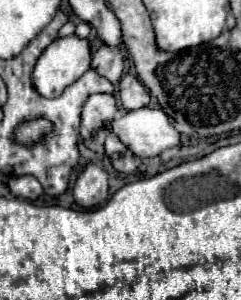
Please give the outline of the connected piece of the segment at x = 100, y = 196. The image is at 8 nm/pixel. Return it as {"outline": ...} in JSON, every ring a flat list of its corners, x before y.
{"outline":[[88,163,78,175,72,189,74,199,82,207,96,207,108,199,108,173,94,163]]}

